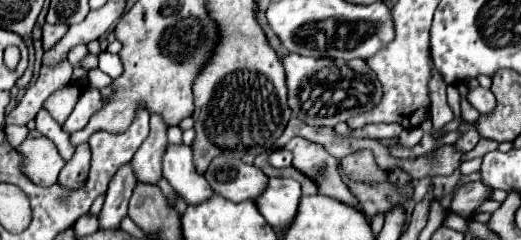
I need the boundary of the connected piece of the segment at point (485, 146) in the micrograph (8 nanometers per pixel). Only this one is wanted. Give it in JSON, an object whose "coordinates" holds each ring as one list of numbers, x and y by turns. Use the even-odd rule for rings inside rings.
{"coordinates":[[481,138,479,142,477,142,477,146,469,152,469,154,465,154,465,156,469,156,469,158,475,158,475,156,485,156,487,152,491,152,491,150,497,150,497,142,495,140,487,140,487,138]]}

